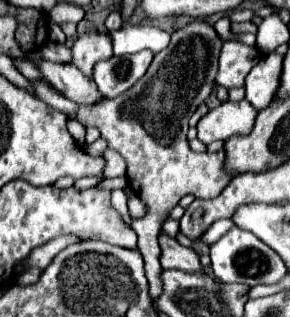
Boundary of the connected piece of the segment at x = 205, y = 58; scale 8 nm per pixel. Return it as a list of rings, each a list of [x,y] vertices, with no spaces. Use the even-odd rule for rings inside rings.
[[[194,20],[172,34],[170,44],[154,56],[146,76],[138,80],[138,84],[116,98],[102,98],[90,106],[66,98],[44,78],[30,82],[42,102],[66,112],[84,126],[96,126],[102,138],[108,142],[108,148],[126,160],[128,184],[146,204],[146,214],[142,218],[132,218],[130,228],[134,228],[138,234],[138,250],[146,264],[152,300],[156,300],[162,292],[158,234],[172,208],[186,194],[196,198],[214,198],[232,180],[232,176],[224,172],[224,150],[198,154],[192,152],[188,144],[188,120],[216,86],[222,44],[224,40],[218,36],[212,24]]]

